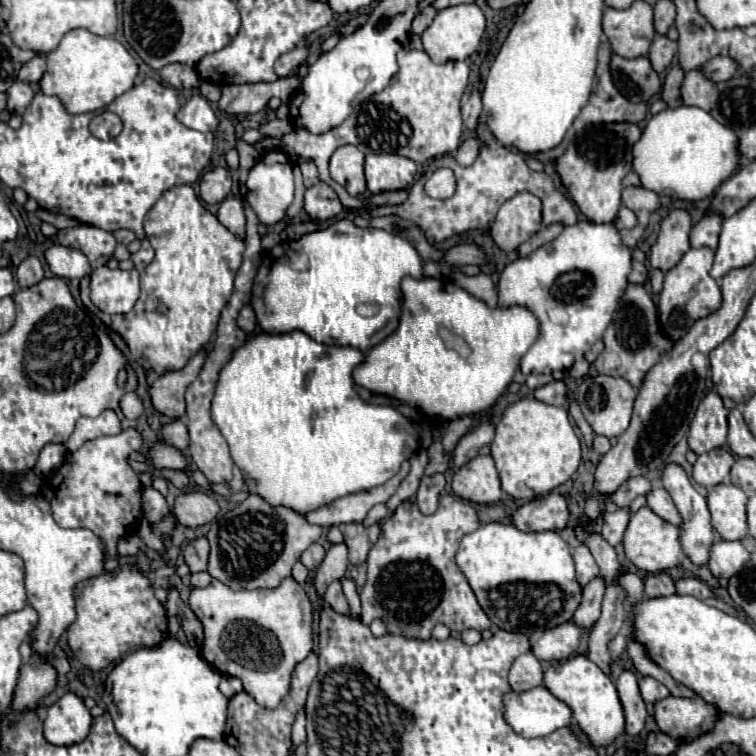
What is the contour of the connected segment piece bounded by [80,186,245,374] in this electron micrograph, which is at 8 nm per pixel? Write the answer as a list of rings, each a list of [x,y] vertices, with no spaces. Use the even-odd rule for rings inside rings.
[[[177,186],[175,190],[167,190],[167,194],[163,194],[163,198],[159,198],[159,202],[151,208],[151,212],[147,214],[147,218],[145,218],[145,234],[147,234],[147,240],[151,242],[151,246],[153,246],[153,250],[155,250],[155,258],[153,258],[153,262],[141,272],[141,294],[139,296],[139,300],[137,300],[137,304],[133,306],[133,310],[131,312],[127,312],[127,314],[115,314],[109,315],[104,312],[101,312],[90,300],[89,297],[89,284],[90,284],[90,275],[85,276],[80,282],[80,296],[82,302],[86,309],[93,313],[96,317],[100,318],[100,320],[111,328],[111,330],[117,332],[123,340],[125,340],[125,344],[129,346],[129,350],[131,350],[131,356],[133,356],[133,360],[139,364],[139,366],[143,366],[145,370],[155,370],[157,374],[163,374],[163,372],[169,372],[169,370],[181,370],[185,364],[187,364],[187,360],[191,358],[191,356],[195,356],[207,342],[209,342],[209,338],[211,338],[211,334],[215,332],[215,326],[217,326],[217,320],[219,320],[219,314],[221,314],[221,310],[223,310],[223,306],[227,304],[227,298],[231,296],[231,290],[234,287],[234,279],[235,274],[241,265],[242,255],[245,250],[244,240],[235,236],[235,234],[231,234],[209,210],[205,210],[203,206],[201,206],[201,202],[199,202],[199,198],[197,198],[197,194],[193,192],[193,188],[191,186]]]

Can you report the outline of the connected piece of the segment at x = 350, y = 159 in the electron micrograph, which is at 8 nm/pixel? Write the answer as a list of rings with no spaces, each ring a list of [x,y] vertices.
[[[341,146],[333,152],[329,162],[331,178],[341,184],[351,196],[361,196],[367,192],[363,176],[365,154],[357,146]]]

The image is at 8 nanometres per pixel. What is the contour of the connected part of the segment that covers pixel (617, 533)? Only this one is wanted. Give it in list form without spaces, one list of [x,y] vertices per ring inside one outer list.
[[[619,508],[613,514],[607,514],[605,512],[603,514],[603,530],[601,530],[601,536],[609,544],[617,546],[623,540],[623,532],[625,532],[627,524],[629,524],[629,508]]]

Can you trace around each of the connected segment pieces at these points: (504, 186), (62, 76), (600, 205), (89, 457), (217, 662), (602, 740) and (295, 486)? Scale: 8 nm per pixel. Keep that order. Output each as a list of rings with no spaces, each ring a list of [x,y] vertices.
[[[485,124],[477,126],[477,138],[481,140],[481,150],[479,150],[477,160],[471,166],[457,168],[455,159],[446,154],[442,157],[437,156],[427,170],[427,174],[431,174],[437,168],[447,167],[455,172],[457,190],[451,198],[447,198],[447,200],[429,198],[423,190],[423,186],[425,186],[425,176],[423,176],[411,186],[411,196],[405,204],[401,204],[401,206],[377,206],[371,214],[373,216],[395,214],[399,218],[411,220],[425,232],[425,236],[431,244],[439,244],[439,242],[445,242],[447,238],[451,238],[453,234],[463,234],[463,232],[473,230],[473,228],[489,228],[489,224],[495,220],[495,214],[503,206],[503,202],[507,202],[509,198],[513,198],[519,192],[531,192],[543,202],[543,226],[551,226],[551,224],[573,226],[577,222],[577,212],[575,212],[573,202],[567,200],[559,190],[555,190],[553,180],[545,172],[531,170],[519,152],[501,146],[491,136],[491,132],[487,130]]]
[[[71,30],[61,44],[47,54],[47,72],[41,78],[41,90],[47,96],[63,100],[67,112],[85,114],[107,108],[115,98],[131,90],[137,76],[137,62],[115,38],[101,38],[89,30]]]
[[[599,124],[585,128],[567,150],[555,160],[555,170],[571,194],[577,208],[597,224],[613,222],[621,208],[623,178],[631,172],[631,148],[639,140],[641,130],[635,124]]]
[[[127,428],[117,436],[103,436],[85,442],[79,450],[69,452],[59,472],[41,486],[43,496],[53,508],[53,518],[63,528],[87,528],[107,542],[107,556],[115,556],[121,534],[127,534],[141,512],[141,482],[127,464],[127,456],[143,444],[135,428]]]
[[[285,578],[279,588],[273,590],[231,590],[221,582],[211,582],[207,588],[193,588],[189,606],[205,628],[205,644],[201,654],[215,670],[225,676],[235,676],[243,682],[245,692],[263,708],[273,710],[291,690],[291,674],[299,662],[303,662],[313,650],[313,606],[305,590],[293,580]]]
[[[577,654],[565,662],[553,662],[545,670],[543,684],[551,694],[555,694],[555,698],[571,706],[579,728],[589,736],[589,740],[595,746],[611,744],[617,736],[623,734],[625,718],[623,718],[623,708],[621,708],[617,690],[609,680],[609,676],[603,674],[601,668],[595,662],[591,662],[587,656]]]
[[[301,330],[287,332],[287,334],[265,334],[263,332],[263,334],[247,340],[239,350],[235,350],[231,360],[227,362],[227,366],[223,366],[223,370],[219,374],[219,382],[217,382],[217,390],[215,390],[215,398],[213,398],[213,406],[211,406],[211,416],[213,416],[213,422],[217,424],[217,428],[221,430],[221,434],[225,436],[229,450],[231,450],[231,458],[237,464],[237,468],[243,472],[245,484],[247,484],[251,494],[261,496],[269,506],[285,506],[285,508],[291,508],[299,514],[307,514],[307,512],[313,512],[321,506],[331,504],[333,500],[337,500],[341,496],[385,484],[389,478],[393,478],[399,472],[401,460],[407,458],[407,454],[419,450],[419,430],[409,422],[409,418],[405,418],[393,406],[369,404],[369,402],[361,400],[361,396],[357,394],[355,384],[353,384],[353,370],[363,362],[365,362],[365,354],[361,350],[343,348],[343,346],[329,346],[327,348],[325,344],[311,340]]]

